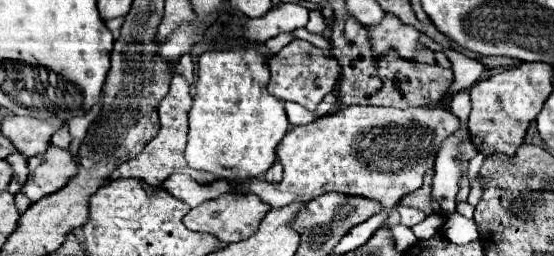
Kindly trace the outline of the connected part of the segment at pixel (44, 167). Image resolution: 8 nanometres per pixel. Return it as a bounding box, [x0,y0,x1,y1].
[23,147,79,203]

